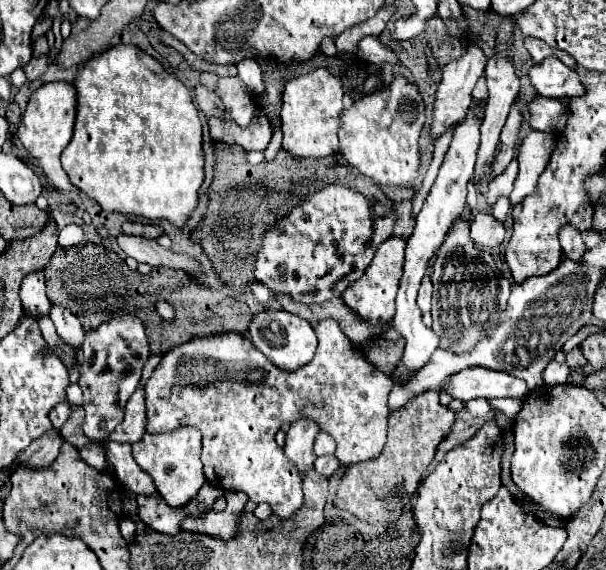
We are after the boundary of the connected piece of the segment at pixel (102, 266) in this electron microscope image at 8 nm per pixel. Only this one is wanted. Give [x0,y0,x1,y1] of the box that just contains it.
[45,244,251,354]

